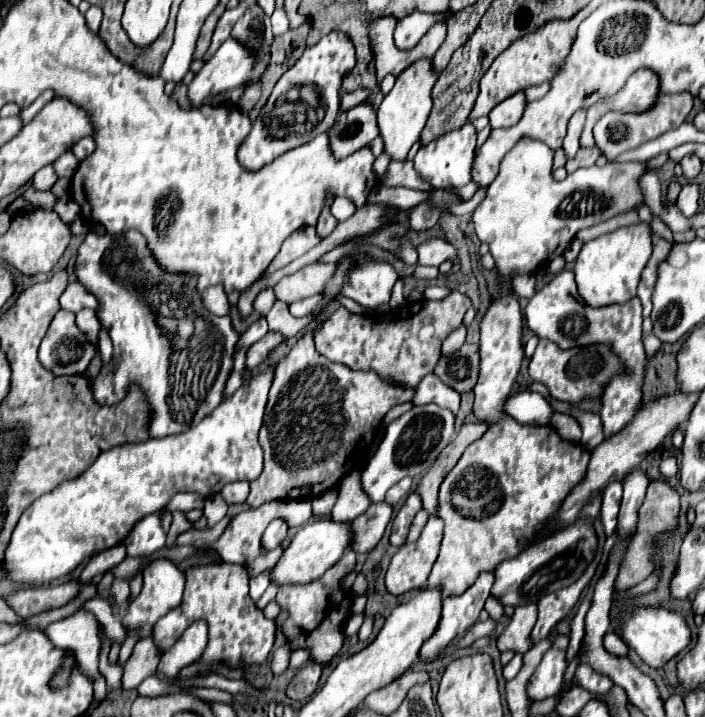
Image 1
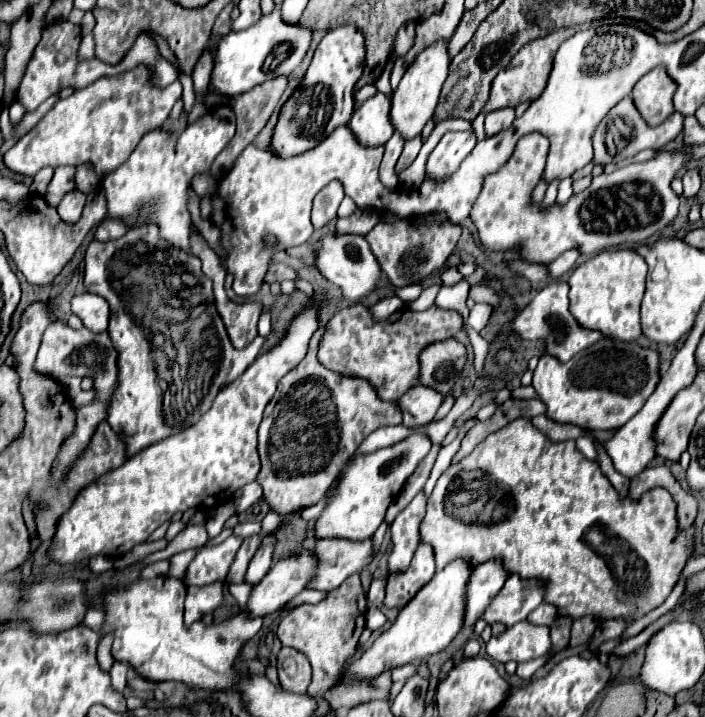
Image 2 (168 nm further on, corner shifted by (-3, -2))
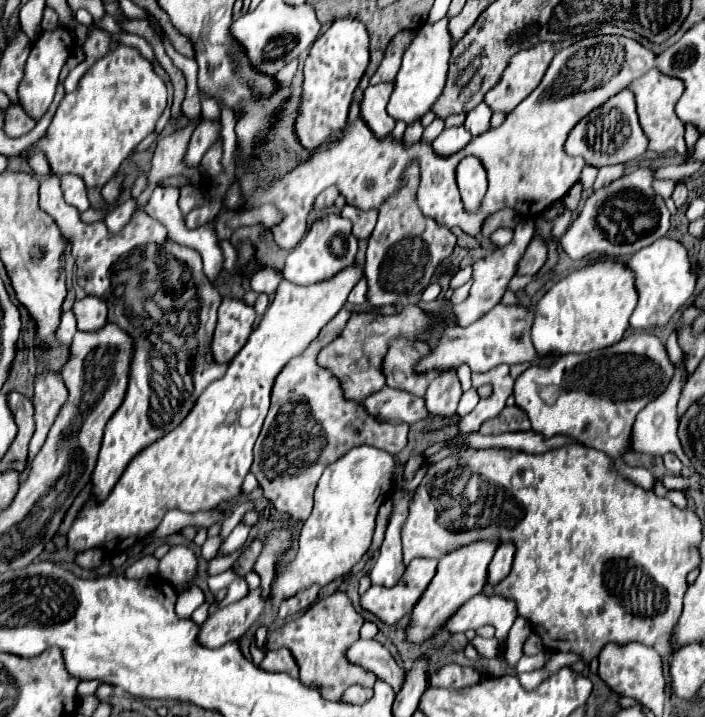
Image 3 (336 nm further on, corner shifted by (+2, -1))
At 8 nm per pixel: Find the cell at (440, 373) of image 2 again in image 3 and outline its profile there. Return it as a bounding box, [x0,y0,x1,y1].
[385,340,441,396]

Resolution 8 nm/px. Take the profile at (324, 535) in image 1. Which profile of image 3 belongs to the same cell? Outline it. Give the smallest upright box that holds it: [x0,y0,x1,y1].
[199,586,267,648]

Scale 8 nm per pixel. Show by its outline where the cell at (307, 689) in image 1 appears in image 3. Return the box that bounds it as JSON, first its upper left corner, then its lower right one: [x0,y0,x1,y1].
[261,648,299,678]

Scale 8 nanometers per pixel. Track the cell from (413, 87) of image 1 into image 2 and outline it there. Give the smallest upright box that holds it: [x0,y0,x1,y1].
[392,41,450,139]

